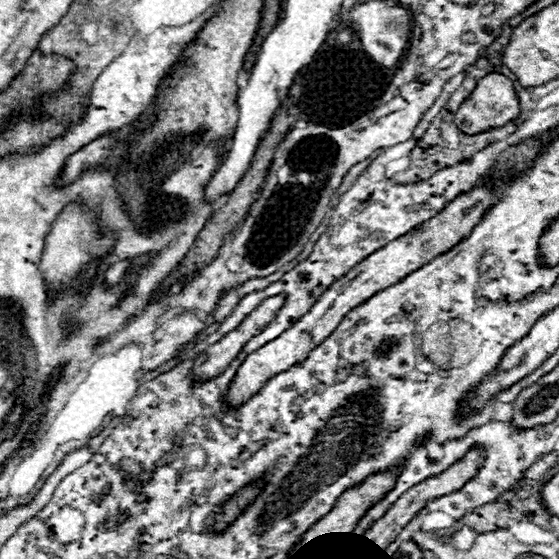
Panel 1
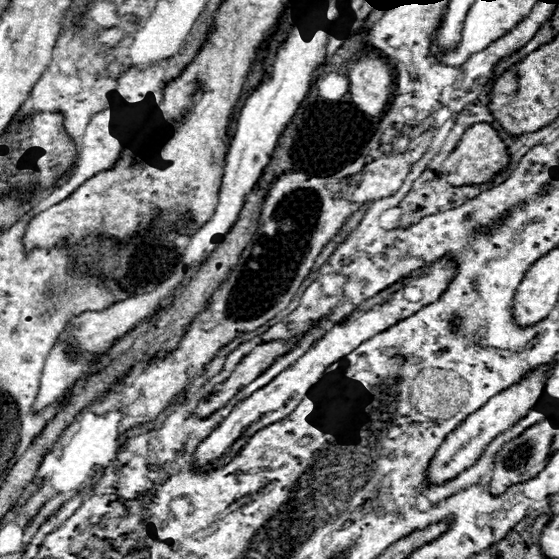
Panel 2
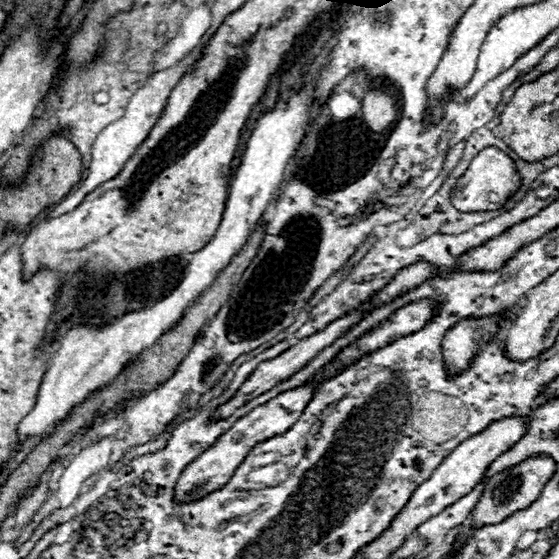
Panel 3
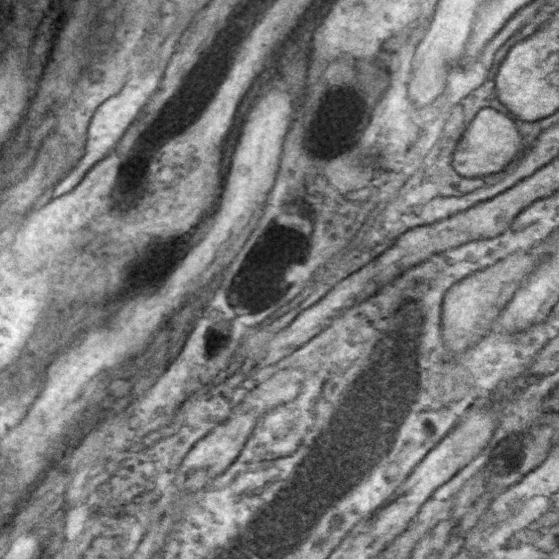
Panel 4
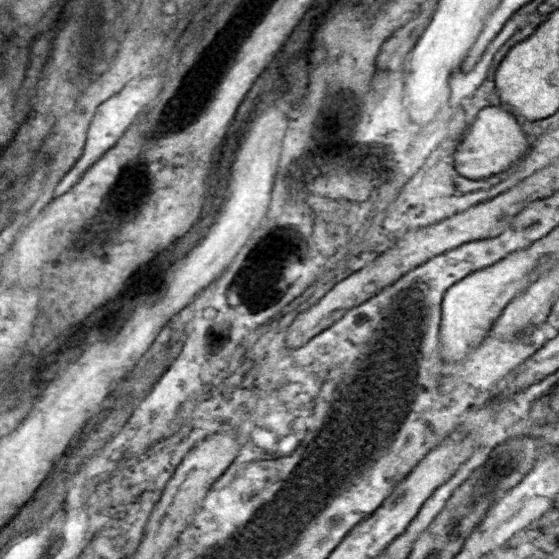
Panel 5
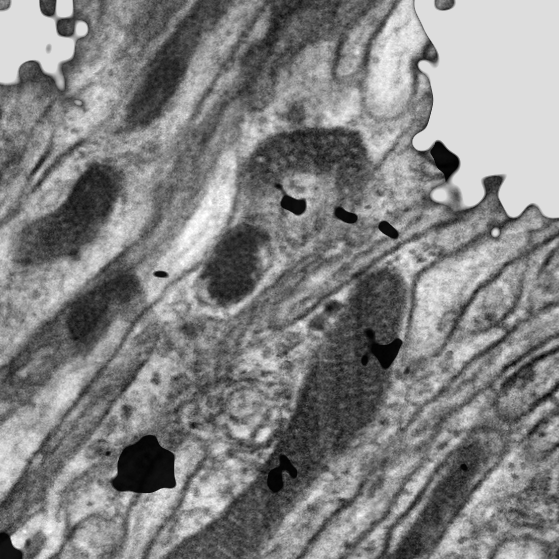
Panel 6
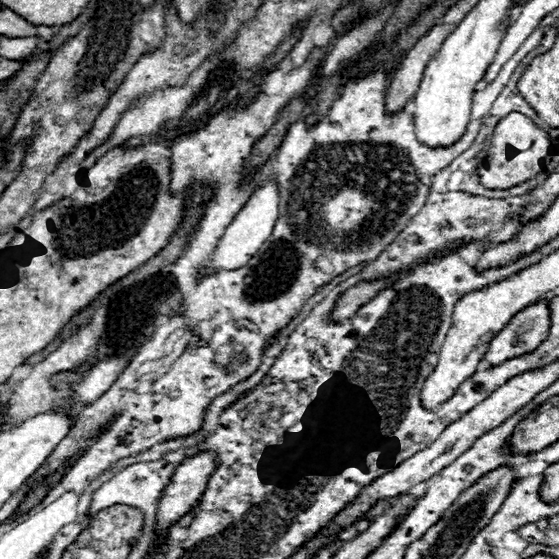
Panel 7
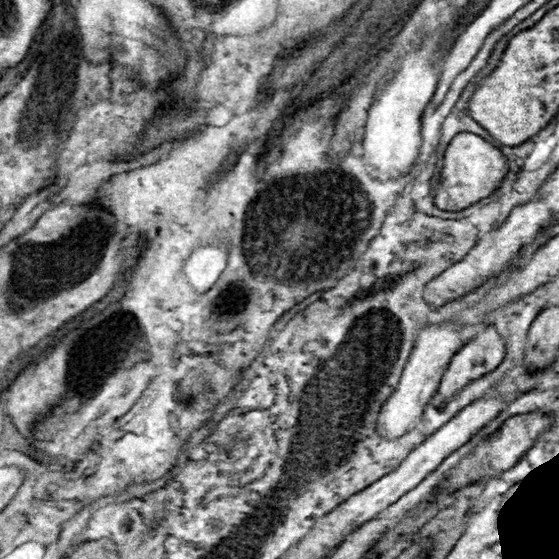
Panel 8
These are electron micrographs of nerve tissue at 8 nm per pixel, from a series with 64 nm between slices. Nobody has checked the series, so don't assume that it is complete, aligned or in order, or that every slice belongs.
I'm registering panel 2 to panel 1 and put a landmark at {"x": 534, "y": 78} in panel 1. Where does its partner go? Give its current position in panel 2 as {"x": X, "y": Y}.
{"x": 520, "y": 127}

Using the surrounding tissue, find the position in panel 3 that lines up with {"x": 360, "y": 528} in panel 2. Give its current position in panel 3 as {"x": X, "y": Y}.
{"x": 355, "y": 547}

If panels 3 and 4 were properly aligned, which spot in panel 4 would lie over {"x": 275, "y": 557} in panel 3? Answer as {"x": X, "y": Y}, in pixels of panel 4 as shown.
{"x": 290, "y": 528}

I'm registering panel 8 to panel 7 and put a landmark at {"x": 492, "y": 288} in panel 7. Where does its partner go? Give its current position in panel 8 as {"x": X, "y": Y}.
{"x": 451, "y": 308}

